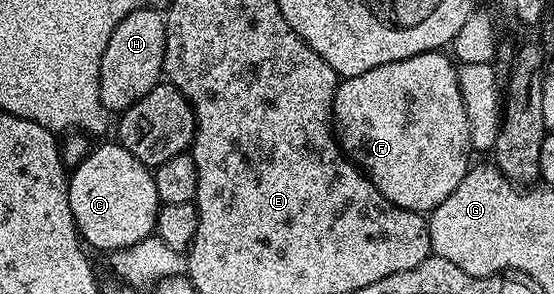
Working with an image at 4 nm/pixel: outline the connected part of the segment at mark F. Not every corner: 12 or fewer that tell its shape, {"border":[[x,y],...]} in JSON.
{"border":[[418,53],[340,79],[344,154],[431,213],[474,155],[457,64]]}

